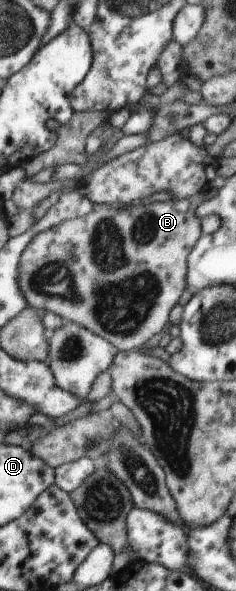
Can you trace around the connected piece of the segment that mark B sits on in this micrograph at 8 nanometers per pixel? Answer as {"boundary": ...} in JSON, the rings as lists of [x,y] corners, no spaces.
{"boundary":[[[207,188],[201,190],[197,194],[193,194],[189,198],[183,198],[183,200],[174,201],[155,201],[150,204],[137,204],[132,205],[129,208],[115,208],[115,205],[99,205],[95,206],[89,214],[85,216],[77,216],[77,218],[71,218],[71,220],[65,220],[49,230],[43,230],[39,232],[31,242],[29,246],[23,250],[21,258],[19,260],[19,288],[25,296],[25,302],[27,307],[37,309],[41,312],[47,311],[68,320],[69,322],[75,322],[83,328],[87,328],[97,336],[101,336],[102,339],[107,339],[107,342],[111,342],[118,351],[135,351],[139,350],[141,345],[145,344],[147,340],[151,340],[155,334],[163,331],[169,323],[169,314],[173,307],[178,304],[179,298],[181,298],[186,284],[187,276],[187,259],[193,246],[201,235],[204,233],[201,231],[201,219],[196,214],[196,208],[198,204],[203,203],[217,195],[219,189]]]}

